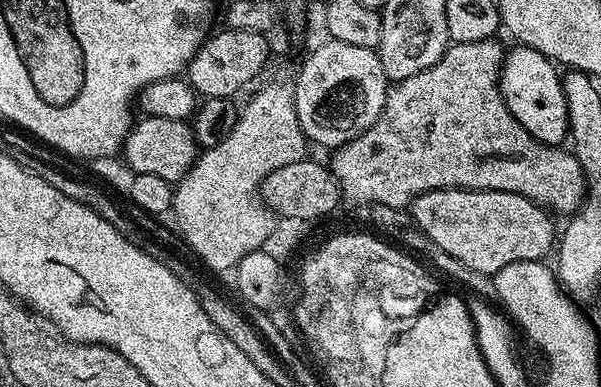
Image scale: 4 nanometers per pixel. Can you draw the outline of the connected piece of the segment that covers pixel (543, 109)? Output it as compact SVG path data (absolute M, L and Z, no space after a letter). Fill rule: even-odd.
M515 44L513 48L511 53L509 50L505 54L502 71L498 74L498 89L502 92L504 103L528 135L545 145L561 146L562 140L567 140L570 124L559 70L555 62L549 61L532 47Z

